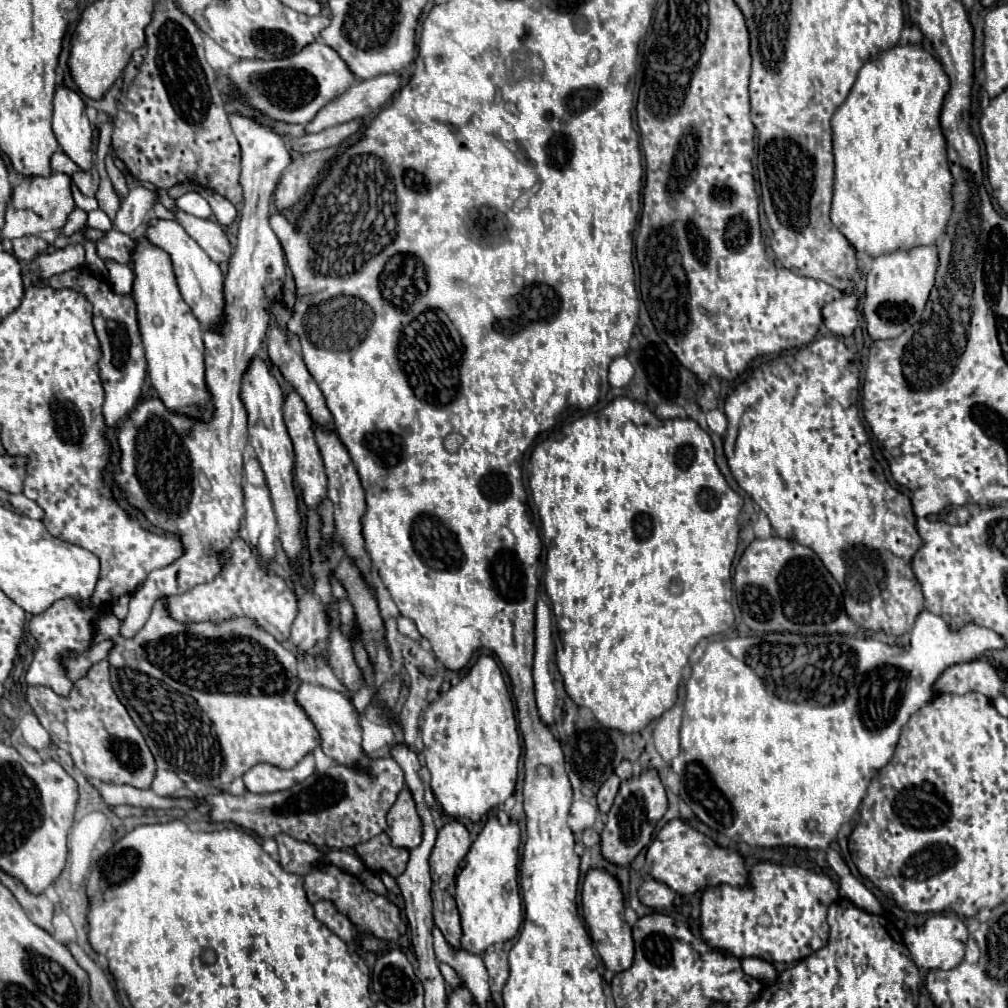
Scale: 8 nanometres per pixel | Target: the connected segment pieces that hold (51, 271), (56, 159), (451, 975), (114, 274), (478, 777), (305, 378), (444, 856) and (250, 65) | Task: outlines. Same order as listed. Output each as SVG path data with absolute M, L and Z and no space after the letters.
M69 244L53 254L37 256L35 262L39 264L39 274L43 278L51 278L55 274L73 270L77 266L85 266L85 250L83 244Z
M53 154L53 158L51 158L51 168L55 170L55 172L65 172L65 174L69 174L69 176L73 176L77 170L79 170L79 166L71 160L71 158L67 158L67 156L57 156L57 154Z
M441 963L439 968L442 973L442 976L448 984L449 989L454 990L455 988L457 988L457 986L461 984L460 977L458 976L456 971L449 965Z
M105 260L105 262L107 262L107 268L109 268L113 290L117 290L117 294L131 294L131 290L133 290L133 270L129 266L117 264L113 260Z
M481 656L459 684L429 704L423 718L423 756L431 772L429 784L447 816L479 822L489 810L513 796L521 744L509 690L491 656Z
M269 324L267 346L269 346L269 358L279 366L283 378L305 400L313 422L321 428L333 430L333 414L329 414L329 408L325 406L325 396L321 394L321 388L309 374L309 370L303 362L303 356L291 350L291 346L287 344L285 332L275 324Z
M453 820L453 822L447 822L439 834L437 834L437 842L435 842L435 848L431 852L431 858L429 858L429 864L431 864L431 878L433 878L433 888L431 888L431 894L433 894L433 914L435 914L435 926L443 932L445 940L449 944L453 944L455 948L459 948L459 938L461 938L461 924L459 924L459 912L457 912L457 906L453 902L453 896L455 896L455 874L457 874L457 868L461 864L461 860L465 858L465 854L469 852L471 848L471 836L467 832L467 828Z
M313 42L299 54L283 60L239 60L219 72L219 84L225 94L239 90L253 108L289 124L311 122L325 104L353 86L355 80L355 74L345 66L343 58L325 42Z

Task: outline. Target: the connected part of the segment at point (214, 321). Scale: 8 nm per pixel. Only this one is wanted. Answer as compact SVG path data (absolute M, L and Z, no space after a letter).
M151 218L145 224L145 238L153 246L157 246L169 254L181 296L189 304L189 308L193 310L195 318L207 328L217 328L221 324L221 318L223 318L223 276L221 276L221 268L205 254L205 250L183 230L183 226L177 220Z

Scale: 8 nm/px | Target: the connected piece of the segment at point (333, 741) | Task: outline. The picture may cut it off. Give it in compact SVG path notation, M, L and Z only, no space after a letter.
M301 682L295 698L305 708L307 716L311 718L315 728L319 730L323 752L329 758L333 758L335 762L339 762L341 766L355 768L357 762L365 756L365 752L361 748L361 724L359 724L359 718L355 714L351 700L341 692L335 692L335 690L329 690L323 686L313 686L307 682Z

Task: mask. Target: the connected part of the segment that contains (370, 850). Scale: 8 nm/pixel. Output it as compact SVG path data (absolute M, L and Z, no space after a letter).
M385 832L371 838L365 844L359 844L357 852L361 854L361 858L369 870L373 870L373 872L387 870L395 878L405 870L405 864L409 860L409 852L403 848L393 848L389 842L389 836Z

